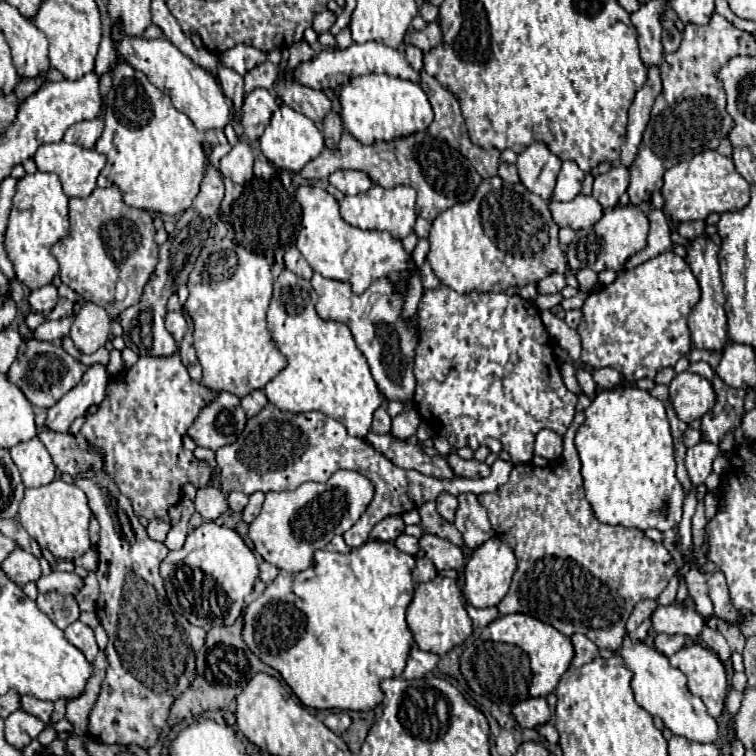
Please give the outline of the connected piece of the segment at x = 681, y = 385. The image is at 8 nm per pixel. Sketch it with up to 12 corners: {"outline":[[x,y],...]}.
{"outline":[[680,372],[670,402],[686,424],[712,408],[714,388],[700,374]]}

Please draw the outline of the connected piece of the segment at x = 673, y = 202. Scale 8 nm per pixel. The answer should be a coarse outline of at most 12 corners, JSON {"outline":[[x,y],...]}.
{"outline":[[706,150],[664,174],[672,222],[742,210],[750,186]]}

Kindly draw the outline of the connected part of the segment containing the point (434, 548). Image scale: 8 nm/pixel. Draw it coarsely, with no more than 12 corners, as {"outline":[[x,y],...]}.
{"outline":[[434,534],[420,538],[420,548],[436,570],[460,570],[462,550]]}

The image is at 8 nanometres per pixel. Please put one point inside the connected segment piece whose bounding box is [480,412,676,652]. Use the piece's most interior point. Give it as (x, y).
(595, 575)

